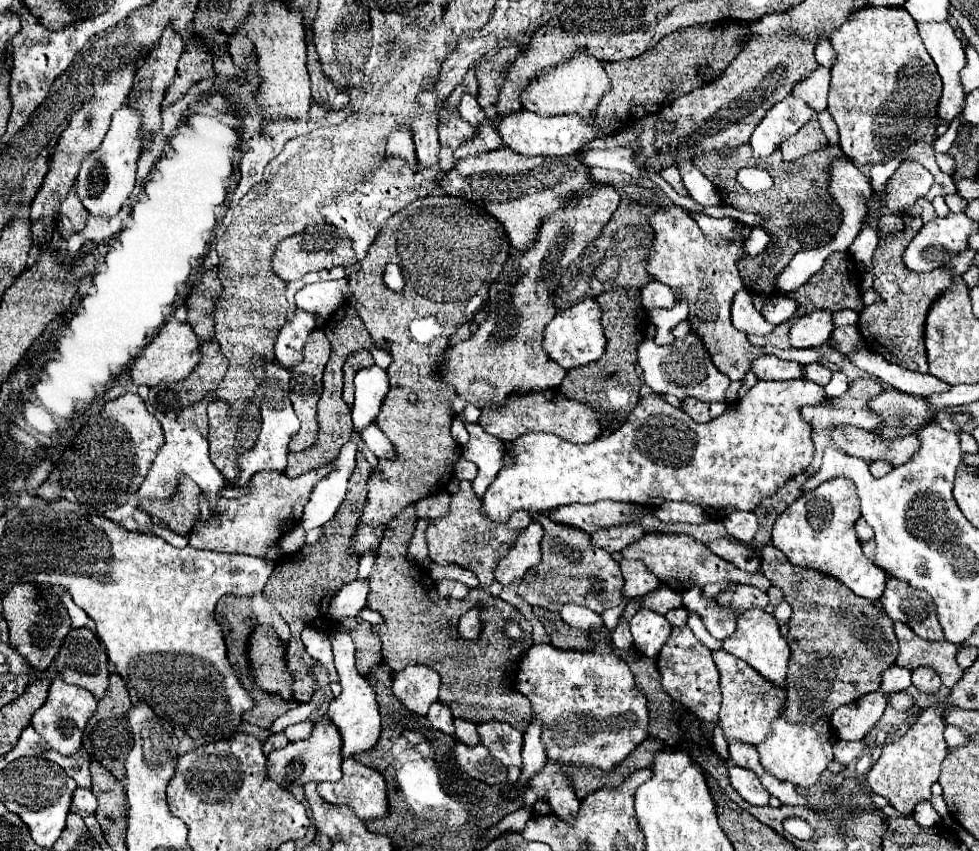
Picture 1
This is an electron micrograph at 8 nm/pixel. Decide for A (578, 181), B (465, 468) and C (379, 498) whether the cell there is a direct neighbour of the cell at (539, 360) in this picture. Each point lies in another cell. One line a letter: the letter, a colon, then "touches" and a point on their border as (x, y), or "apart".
A: touches (551, 212)
B: apart
C: touches (439, 371)

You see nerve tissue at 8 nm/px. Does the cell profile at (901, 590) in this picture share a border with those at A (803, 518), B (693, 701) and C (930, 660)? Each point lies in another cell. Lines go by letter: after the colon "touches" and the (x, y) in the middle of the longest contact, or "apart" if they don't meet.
A: touches (884, 586)
B: apart
C: touches (918, 634)

